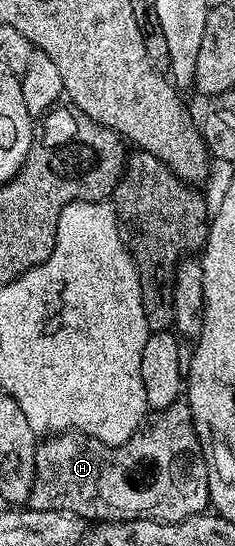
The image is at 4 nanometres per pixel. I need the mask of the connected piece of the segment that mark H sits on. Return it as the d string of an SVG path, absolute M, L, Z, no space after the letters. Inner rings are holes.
M178 400L171 407L154 411L139 427L137 433L125 444L110 446L88 434L78 432L60 432L44 437L35 448L35 483L31 489L29 499L30 509L33 510L60 510L75 514L84 520L126 520L129 518L152 518L158 522L180 522L194 514L202 514L208 509L211 497L209 496L209 476L207 475L207 461L201 448L201 440L197 436L197 428L193 424L193 412L186 401Z

